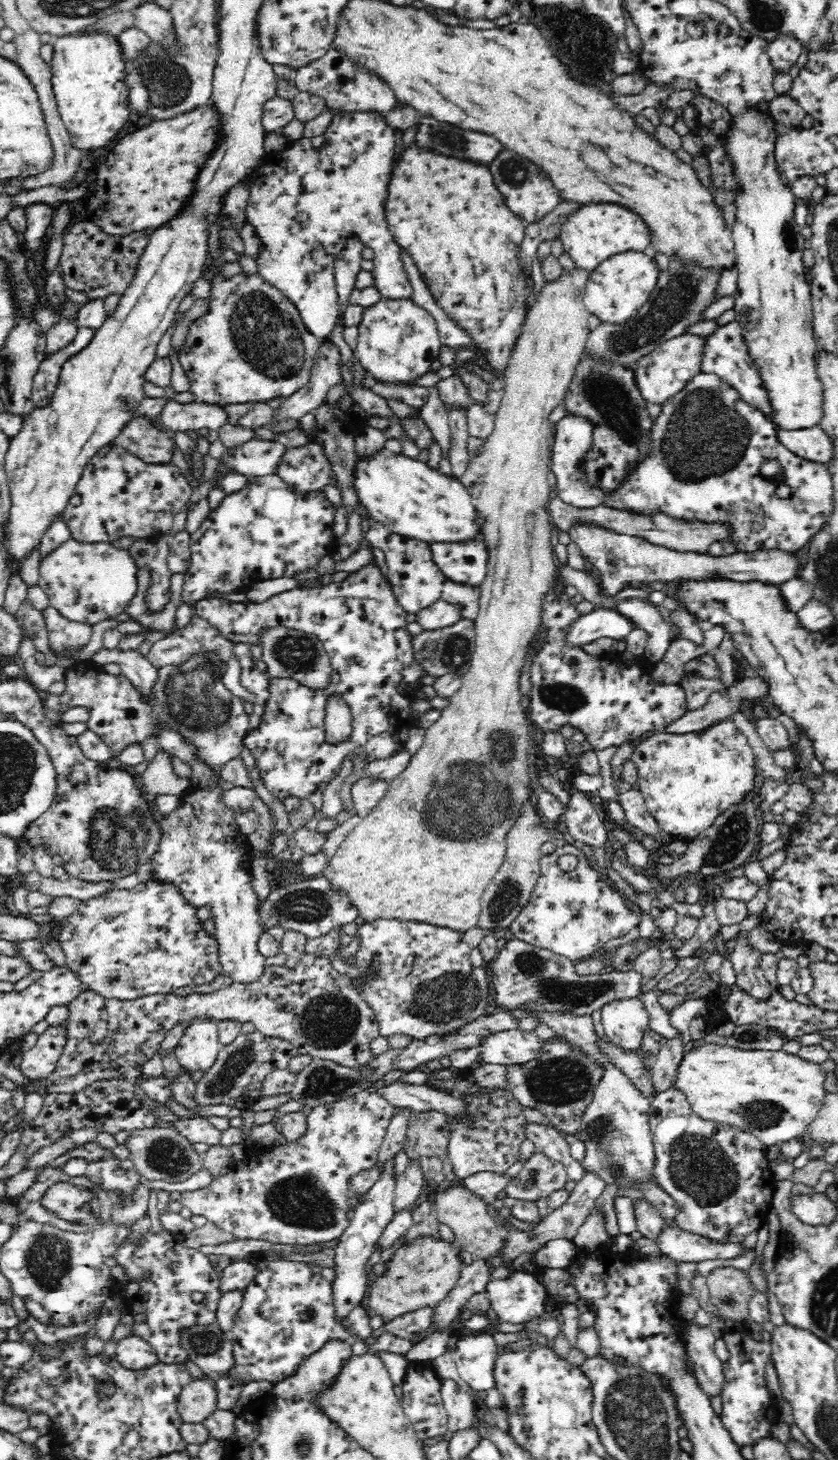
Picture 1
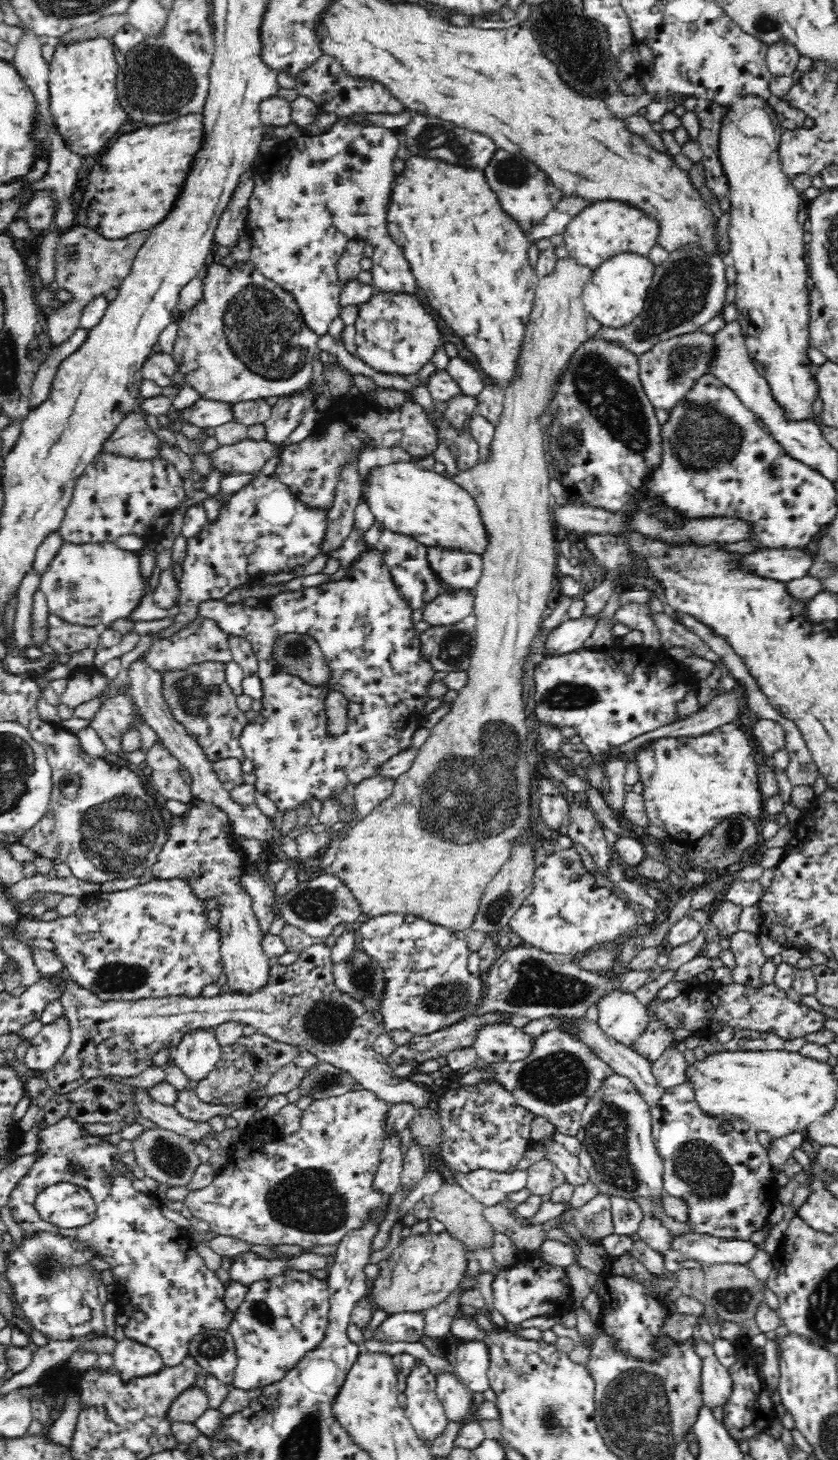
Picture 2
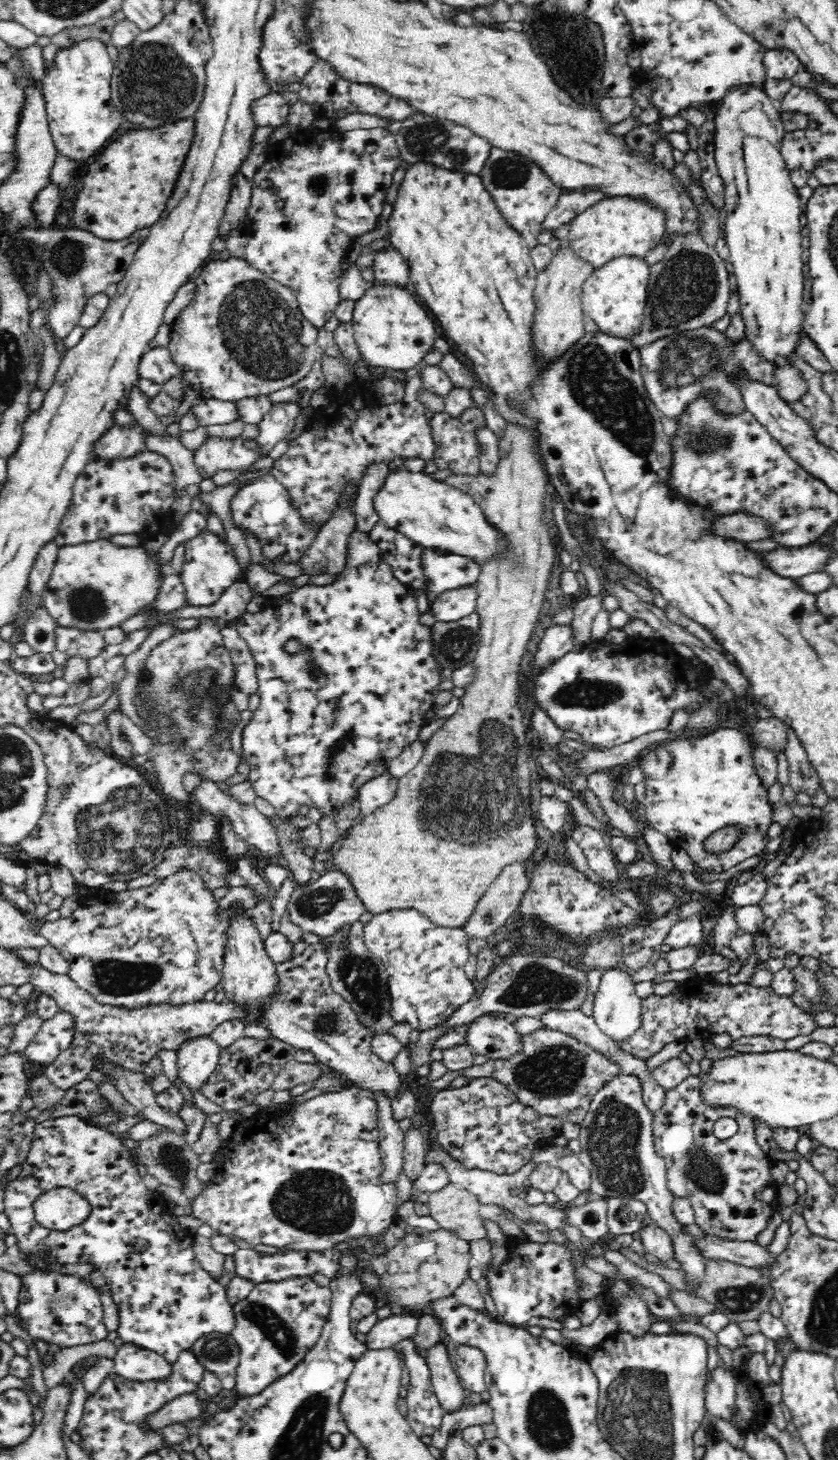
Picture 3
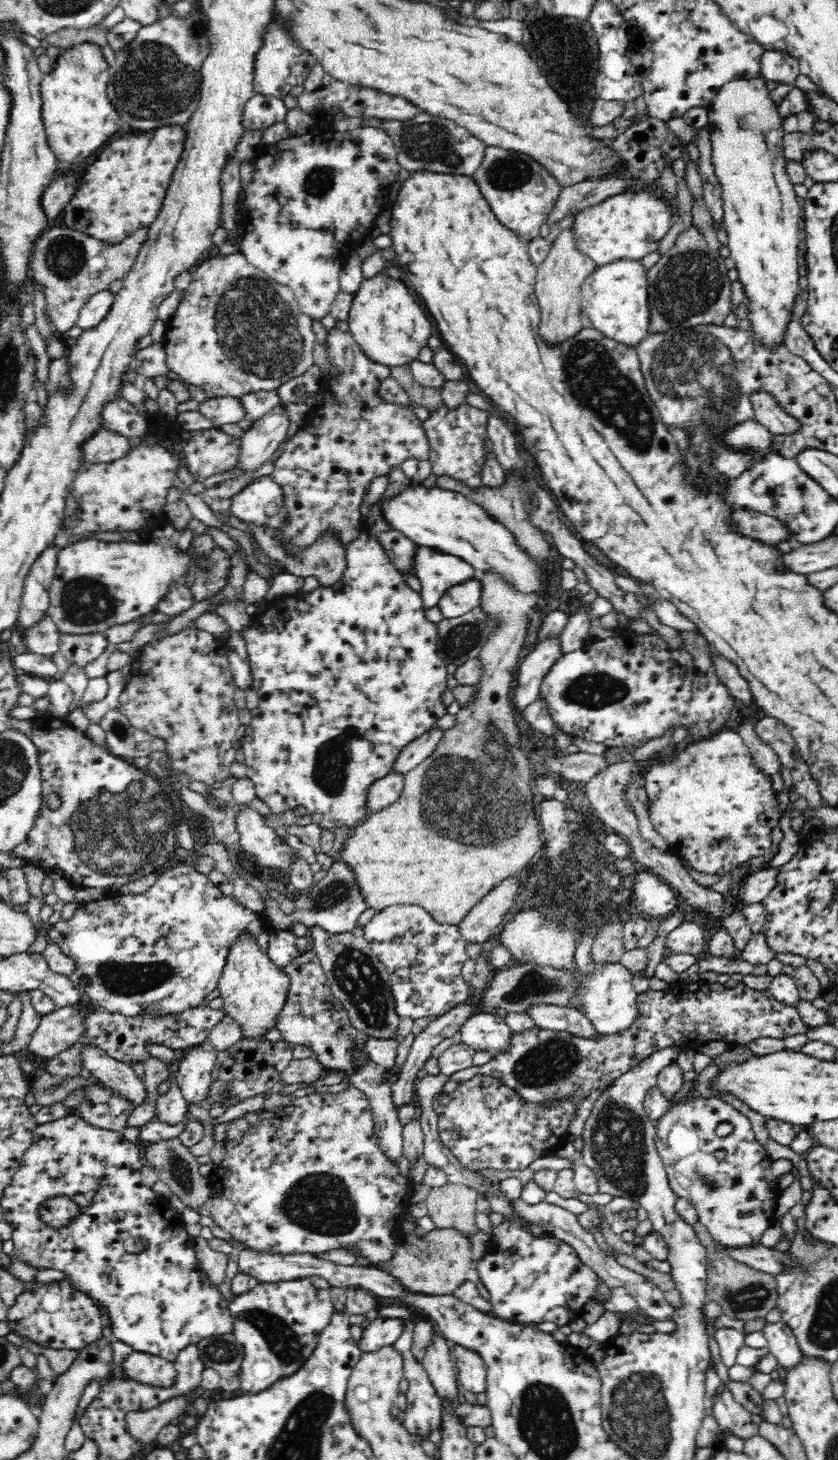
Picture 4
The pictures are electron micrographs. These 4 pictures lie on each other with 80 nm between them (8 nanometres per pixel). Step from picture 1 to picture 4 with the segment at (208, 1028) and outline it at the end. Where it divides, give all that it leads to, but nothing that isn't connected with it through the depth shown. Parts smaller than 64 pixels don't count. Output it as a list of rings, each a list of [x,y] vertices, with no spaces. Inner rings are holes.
[[[208,1041],[190,1046],[178,1059],[175,1073],[177,1084],[186,1101],[205,1104],[211,1083],[211,1074],[217,1063],[219,1051]]]

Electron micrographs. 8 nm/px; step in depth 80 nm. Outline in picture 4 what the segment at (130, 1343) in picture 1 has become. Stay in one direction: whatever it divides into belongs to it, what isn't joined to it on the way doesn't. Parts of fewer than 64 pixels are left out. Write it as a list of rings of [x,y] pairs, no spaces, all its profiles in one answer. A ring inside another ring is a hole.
[[[136,1349],[120,1366],[126,1378],[152,1386],[170,1386],[176,1374],[175,1366],[169,1360]]]

